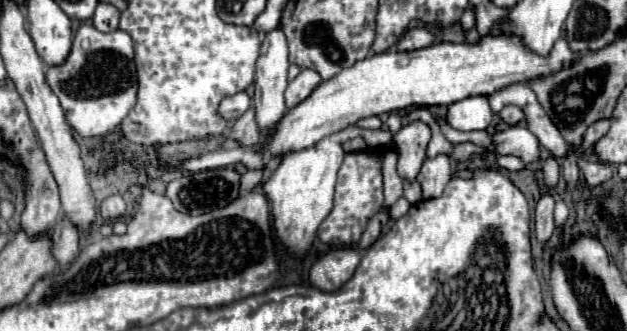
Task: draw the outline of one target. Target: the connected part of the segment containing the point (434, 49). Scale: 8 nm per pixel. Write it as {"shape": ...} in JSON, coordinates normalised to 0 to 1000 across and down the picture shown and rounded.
{"shape":[[[774,106],[764,130],[700,130],[665,154],[630,154],[620,148],[608,166],[589,166],[569,184],[563,202],[537,221],[534,233],[512,245],[493,299],[483,299],[474,323],[455,335],[448,384],[435,420],[416,432],[416,456],[432,468],[455,468],[464,456],[480,456],[522,408],[547,396],[566,378],[573,360],[592,347],[611,347],[656,317],[719,317],[754,287],[783,287],[809,257],[834,251],[863,227],[885,221],[907,202],[923,160],[914,160],[895,112],[872,172],[860,172],[837,148],[825,112],[783,112]]]}

